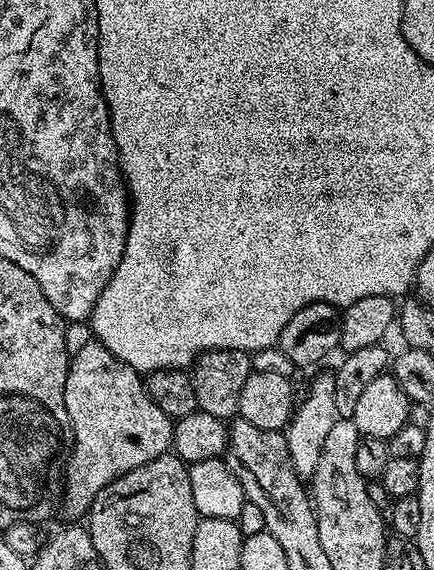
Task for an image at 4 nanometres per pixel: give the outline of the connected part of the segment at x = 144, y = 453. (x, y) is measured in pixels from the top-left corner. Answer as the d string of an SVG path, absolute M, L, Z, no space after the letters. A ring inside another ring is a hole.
M97 339L89 340L78 350L73 350L70 370L64 383L64 407L68 407L68 419L72 423L74 448L70 450L70 461L66 465L60 505L64 513L66 509L70 519L85 518L90 512L90 504L106 484L171 452L174 443L174 421L164 411L160 411L160 407L156 407L153 397L146 390L143 374L128 367L128 363L116 359L116 355L112 355L112 351L108 351L108 347L104 347Z

